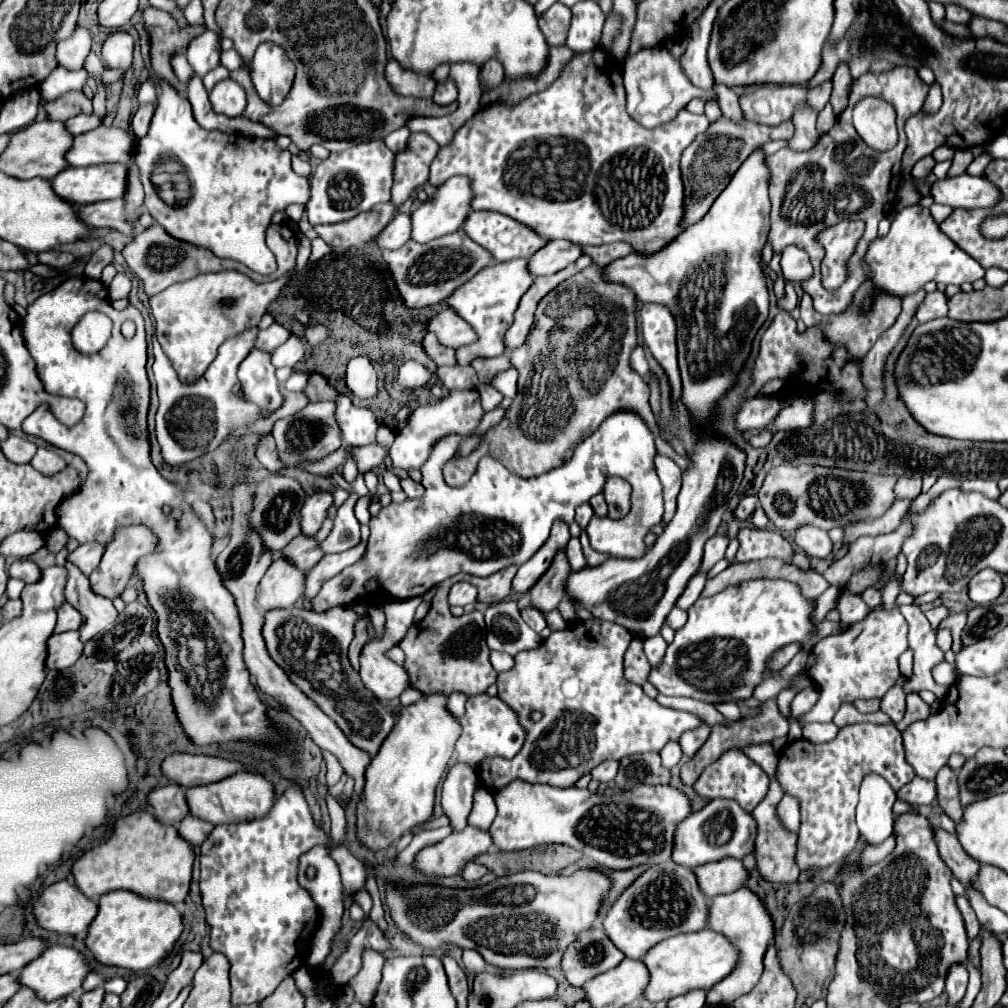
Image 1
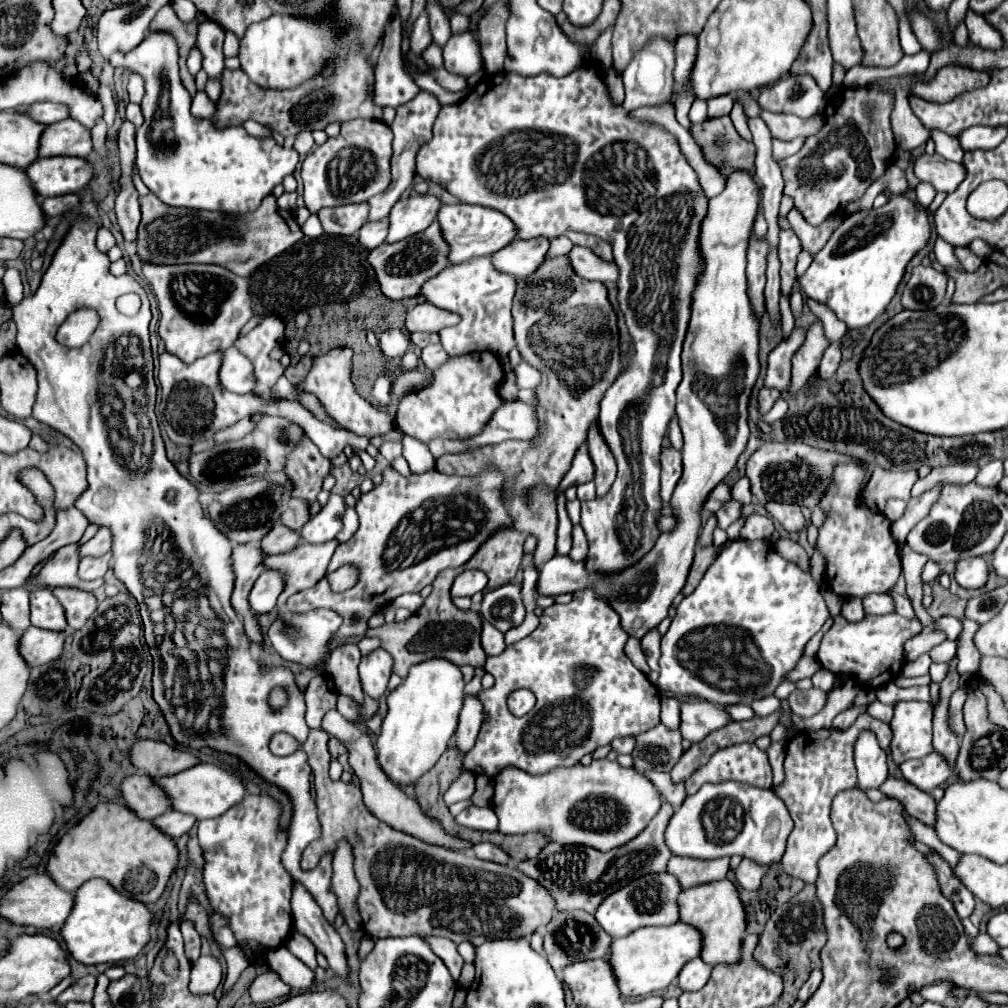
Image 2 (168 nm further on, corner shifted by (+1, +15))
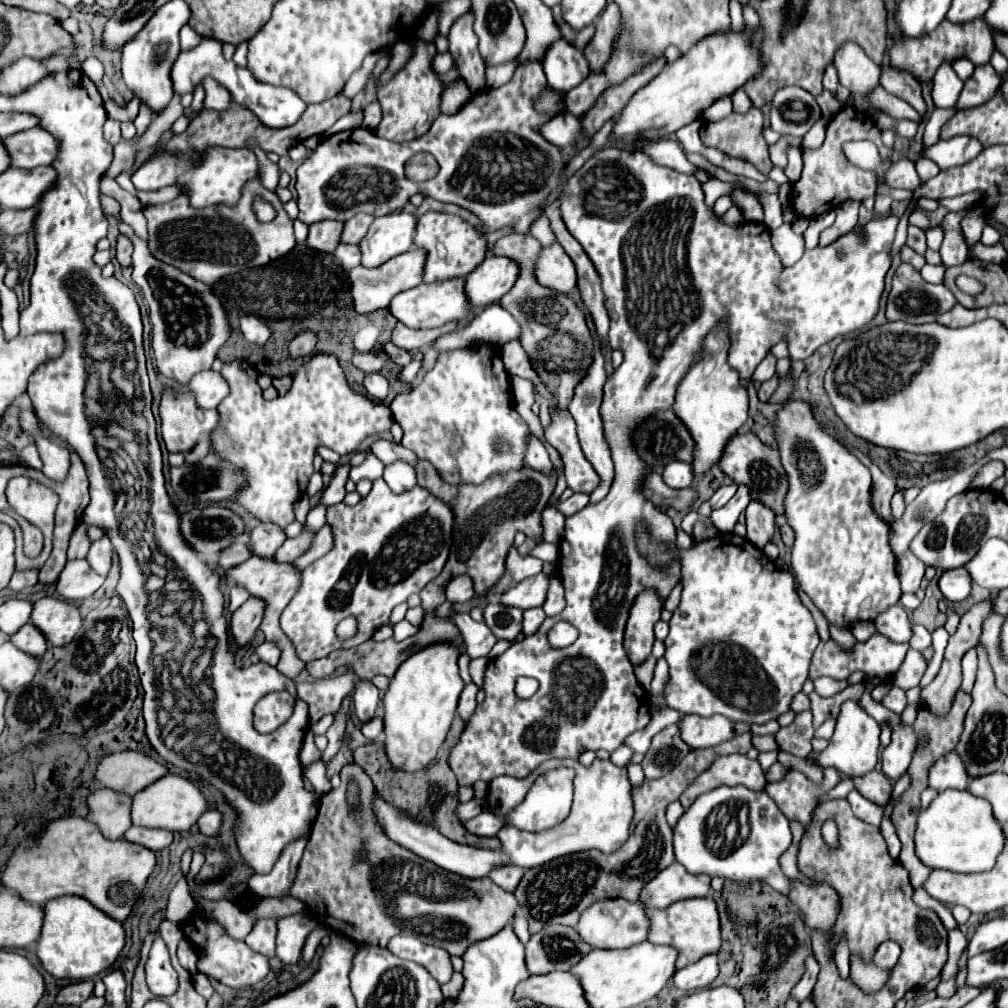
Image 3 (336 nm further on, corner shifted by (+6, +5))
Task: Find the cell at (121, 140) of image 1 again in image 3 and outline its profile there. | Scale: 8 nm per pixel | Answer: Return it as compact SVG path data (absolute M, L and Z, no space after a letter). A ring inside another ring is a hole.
M40 126L14 134L12 138L4 138L4 142L10 150L12 168L30 170L36 166L48 166L60 152L60 142Z

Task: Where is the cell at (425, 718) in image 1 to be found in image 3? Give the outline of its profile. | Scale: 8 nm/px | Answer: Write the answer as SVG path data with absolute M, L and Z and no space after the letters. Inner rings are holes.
M436 644L408 658L384 694L384 748L392 768L416 772L428 768L438 754L438 748L448 736L456 716L456 706L464 682L458 674L460 648L452 644Z

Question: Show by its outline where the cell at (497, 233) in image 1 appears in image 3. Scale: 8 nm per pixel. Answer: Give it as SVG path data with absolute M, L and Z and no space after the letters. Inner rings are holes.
M426 212L418 218L414 244L424 246L428 250L424 282L448 280L454 276L468 276L478 264L484 262L484 258L488 254L486 236L476 226L462 220L460 216L440 214L440 212Z

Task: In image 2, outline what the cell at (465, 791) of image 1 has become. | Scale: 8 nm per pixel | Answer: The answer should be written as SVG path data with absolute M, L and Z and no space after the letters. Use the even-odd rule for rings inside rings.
M465 696L465 704L459 714L459 726L455 732L455 742L463 754L473 748L481 724L483 724L481 700L477 696Z

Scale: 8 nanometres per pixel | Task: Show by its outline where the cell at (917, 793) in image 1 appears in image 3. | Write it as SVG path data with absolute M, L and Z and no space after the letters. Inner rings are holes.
M956 752L944 754L930 766L928 788L934 788L938 792L948 788L956 790L968 788L968 774L964 774L964 764L960 762L960 756Z

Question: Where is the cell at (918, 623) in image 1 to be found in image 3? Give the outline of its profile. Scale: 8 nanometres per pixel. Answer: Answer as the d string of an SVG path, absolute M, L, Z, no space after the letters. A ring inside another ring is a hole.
M912 552L898 556L898 576L902 584L902 592L916 592L924 578L924 562L920 562Z

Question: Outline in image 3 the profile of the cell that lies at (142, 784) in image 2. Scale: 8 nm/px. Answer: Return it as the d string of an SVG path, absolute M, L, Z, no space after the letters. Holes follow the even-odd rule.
M98 788L88 796L90 820L100 826L102 834L112 840L124 838L124 832L132 826L132 796L114 792L110 788Z

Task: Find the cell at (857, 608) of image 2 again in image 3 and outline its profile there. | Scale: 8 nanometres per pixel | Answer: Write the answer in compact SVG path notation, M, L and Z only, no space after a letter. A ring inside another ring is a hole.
M854 622L854 624L852 624L852 634L854 634L856 640L864 642L864 640L868 640L872 634L876 634L876 628L872 626L872 622Z

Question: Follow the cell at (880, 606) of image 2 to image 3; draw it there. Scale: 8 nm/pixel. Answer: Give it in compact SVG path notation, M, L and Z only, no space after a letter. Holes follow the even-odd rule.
M890 606L884 614L878 614L874 618L874 626L880 634L888 636L894 642L908 642L912 632L910 632L910 620L904 608L900 606Z

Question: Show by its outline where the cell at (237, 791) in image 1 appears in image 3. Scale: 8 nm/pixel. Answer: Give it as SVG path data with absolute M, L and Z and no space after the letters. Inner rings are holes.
M166 774L164 778L156 780L148 790L142 790L134 796L132 802L132 820L136 826L148 826L148 828L164 828L170 832L190 832L192 826L198 824L200 814L208 810L208 802L188 778Z

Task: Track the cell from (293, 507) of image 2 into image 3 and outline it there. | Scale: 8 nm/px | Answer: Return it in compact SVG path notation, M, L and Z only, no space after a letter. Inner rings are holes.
M262 522L250 532L250 550L256 556L270 558L276 554L276 550L282 546L284 540L286 540L284 528L280 528L278 524L272 524L272 522Z

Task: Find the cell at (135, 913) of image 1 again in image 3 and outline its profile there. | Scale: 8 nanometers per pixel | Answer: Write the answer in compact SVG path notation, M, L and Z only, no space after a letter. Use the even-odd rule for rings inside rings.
M60 896L44 904L46 920L36 954L42 966L56 978L86 980L108 970L126 946L124 924L104 914L92 902L80 896Z

